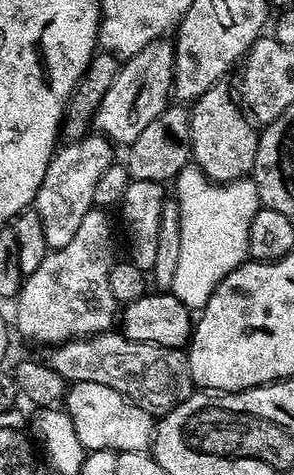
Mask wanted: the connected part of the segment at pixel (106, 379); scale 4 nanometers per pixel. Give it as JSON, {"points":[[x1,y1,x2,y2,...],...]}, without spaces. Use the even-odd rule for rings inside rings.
{"points":[[106,333,58,343,50,346,48,351,47,363,70,384,99,382,152,413,169,411,195,391,186,352,176,347,136,343,120,333]]}

